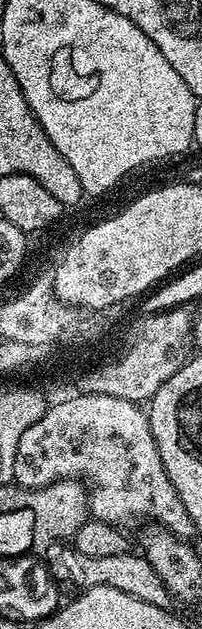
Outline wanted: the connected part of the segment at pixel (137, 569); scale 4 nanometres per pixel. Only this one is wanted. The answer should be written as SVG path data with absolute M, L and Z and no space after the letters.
M54 543L43 552L43 561L53 578L67 581L75 589L88 587L108 587L121 589L121 593L129 593L129 597L137 597L137 601L149 601L149 605L170 608L173 600L165 589L161 577L157 577L157 569L149 565L149 561L141 553L135 555L103 555L96 553L93 557L85 557L85 553L75 550L69 543Z

